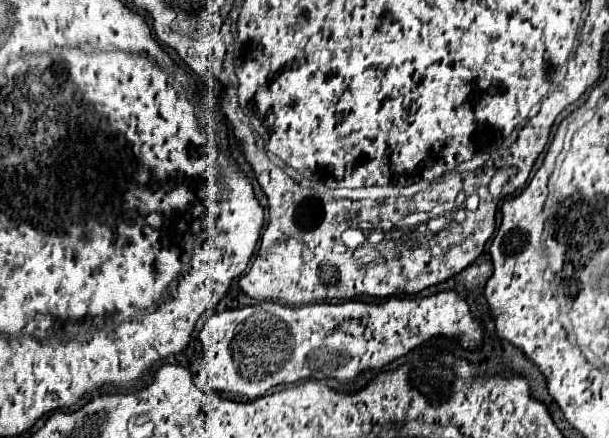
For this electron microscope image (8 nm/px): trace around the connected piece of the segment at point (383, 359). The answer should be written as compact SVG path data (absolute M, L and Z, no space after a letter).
M443 291L425 299L391 297L385 303L361 303L359 300L349 299L345 303L323 301L301 307L289 307L275 301L263 301L257 305L247 305L211 315L199 333L199 341L203 345L203 367L209 375L209 387L215 391L237 393L247 399L257 399L277 385L291 385L299 379L309 377L335 377L339 381L353 381L361 371L385 367L395 357L401 357L413 347L419 347L429 341L431 335L455 337L465 349L475 349L481 345L483 329L479 323L475 323L467 303L459 299L457 293Z

